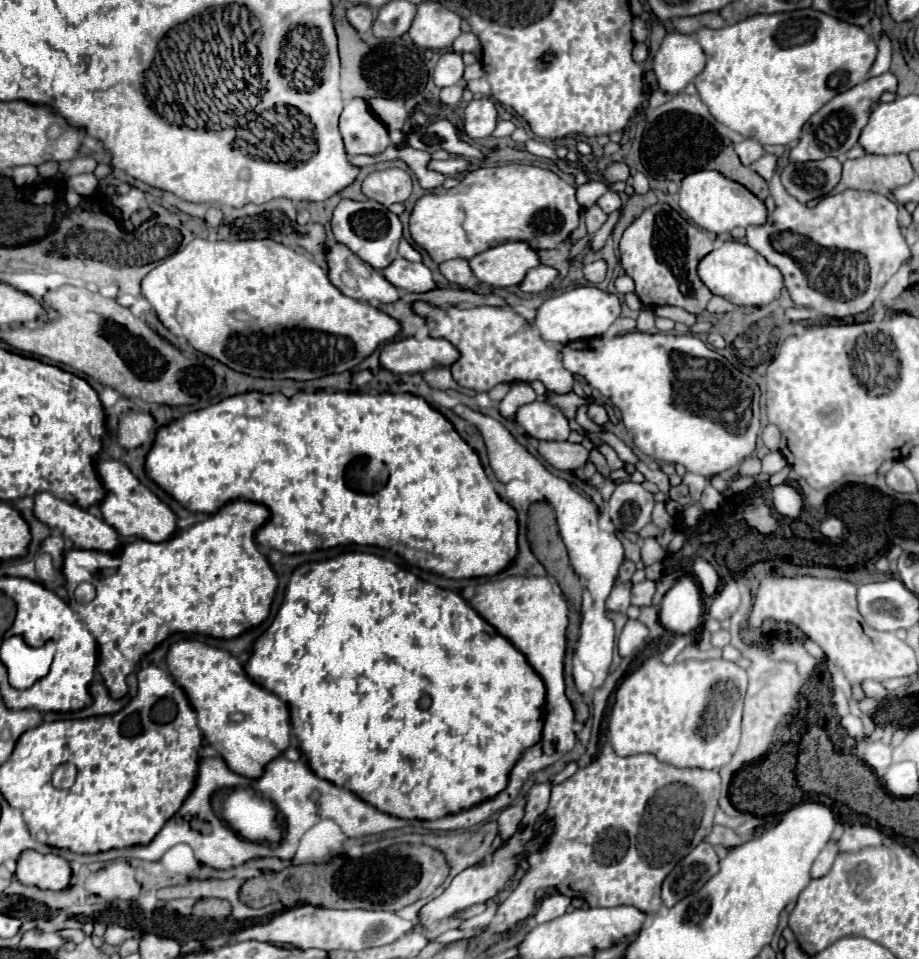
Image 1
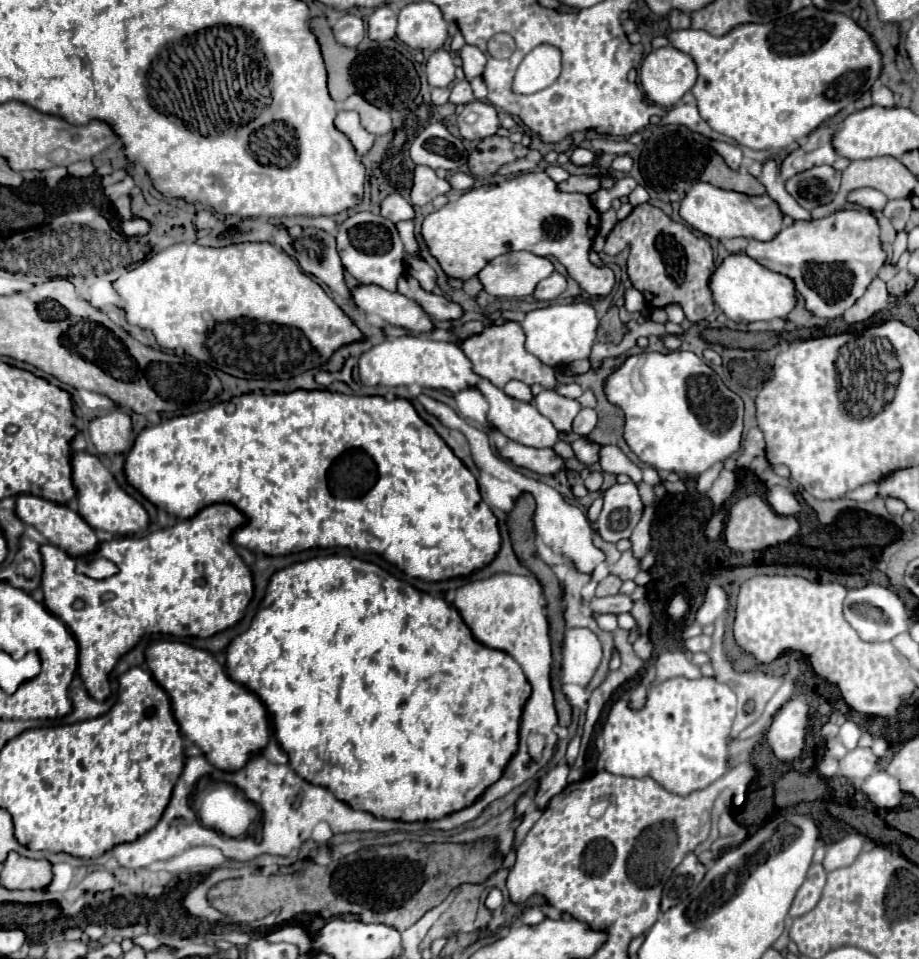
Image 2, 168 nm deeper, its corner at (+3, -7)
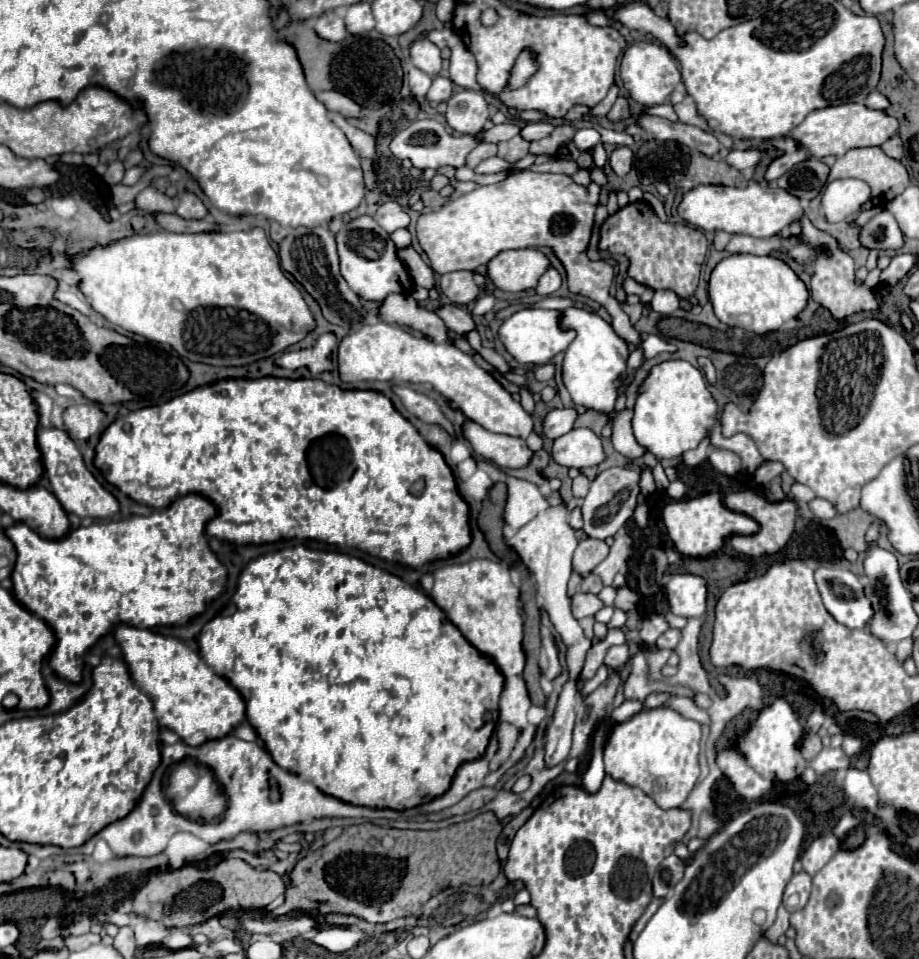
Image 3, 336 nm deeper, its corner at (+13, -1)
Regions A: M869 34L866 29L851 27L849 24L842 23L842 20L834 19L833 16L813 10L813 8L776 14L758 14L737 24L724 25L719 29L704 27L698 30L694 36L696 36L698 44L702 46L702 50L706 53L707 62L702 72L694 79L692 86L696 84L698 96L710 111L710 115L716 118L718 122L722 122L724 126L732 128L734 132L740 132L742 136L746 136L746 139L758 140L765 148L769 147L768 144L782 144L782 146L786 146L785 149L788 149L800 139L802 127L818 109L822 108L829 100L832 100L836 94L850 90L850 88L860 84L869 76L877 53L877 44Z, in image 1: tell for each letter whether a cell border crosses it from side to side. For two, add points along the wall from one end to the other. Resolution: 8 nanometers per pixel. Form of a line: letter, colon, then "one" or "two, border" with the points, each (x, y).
A: one

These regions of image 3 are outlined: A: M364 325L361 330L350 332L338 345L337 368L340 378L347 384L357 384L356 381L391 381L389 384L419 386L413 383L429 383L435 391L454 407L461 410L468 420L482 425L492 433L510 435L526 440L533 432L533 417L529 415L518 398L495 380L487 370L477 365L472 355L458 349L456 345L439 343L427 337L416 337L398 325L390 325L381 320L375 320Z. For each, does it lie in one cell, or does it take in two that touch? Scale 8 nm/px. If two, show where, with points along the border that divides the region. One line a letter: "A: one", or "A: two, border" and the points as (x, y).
A: one

